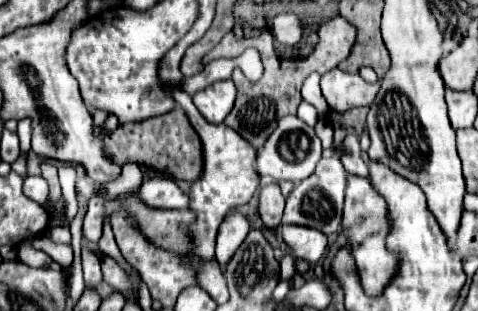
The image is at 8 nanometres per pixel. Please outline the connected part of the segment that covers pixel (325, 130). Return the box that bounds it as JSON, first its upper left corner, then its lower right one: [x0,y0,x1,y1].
[314,120,332,148]

